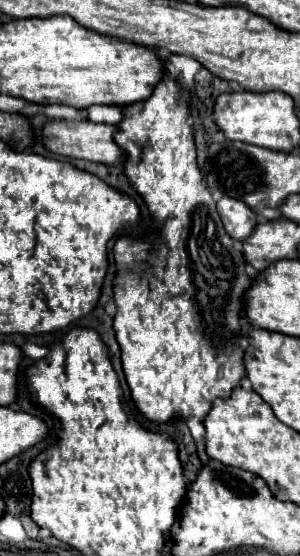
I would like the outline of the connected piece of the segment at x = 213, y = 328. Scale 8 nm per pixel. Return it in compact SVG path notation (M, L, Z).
M166 72L164 80L158 84L158 88L152 92L152 96L148 100L124 106L124 120L118 124L118 134L114 136L116 144L120 148L126 150L126 162L124 162L124 172L126 176L132 180L132 186L140 192L140 196L144 198L144 202L148 204L148 210L152 214L152 218L156 222L164 222L164 228L160 232L160 236L146 236L146 238L138 238L138 240L130 240L130 238L118 238L114 244L114 256L116 256L116 264L118 264L118 276L114 280L114 302L116 302L116 316L114 316L114 330L116 330L116 340L120 344L122 350L122 368L126 374L126 382L130 386L132 392L132 400L138 408L138 412L148 420L148 422L156 422L156 424L166 424L174 418L180 420L192 420L196 418L198 422L204 422L204 418L208 416L212 404L216 398L228 398L232 394L232 390L236 390L240 386L240 380L246 376L246 366L244 366L244 346L242 346L242 332L240 332L240 312L242 312L242 300L246 290L250 288L250 278L246 274L246 260L242 250L236 246L236 242L232 240L232 236L228 236L222 218L216 210L216 202L212 198L212 194L208 192L206 184L202 182L202 174L198 170L196 164L196 148L194 148L194 136L192 136L192 128L188 126L186 118L188 118L188 108L178 106L178 98L180 98L180 86L170 78L170 74Z

